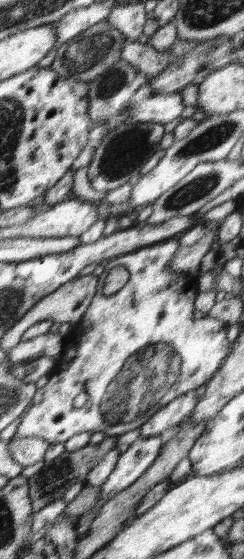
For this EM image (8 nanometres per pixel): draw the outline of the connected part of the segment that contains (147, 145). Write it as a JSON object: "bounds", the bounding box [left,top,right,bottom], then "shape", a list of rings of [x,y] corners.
{"bounds":[86,119,164,192],"shape":[[[129,119],[108,132],[100,141],[88,170],[86,170],[92,188],[98,192],[113,191],[130,182],[136,183],[136,180],[140,178],[140,170],[142,170],[144,163],[154,152],[160,150],[159,144],[164,134],[164,124],[140,122],[136,119]]]}

